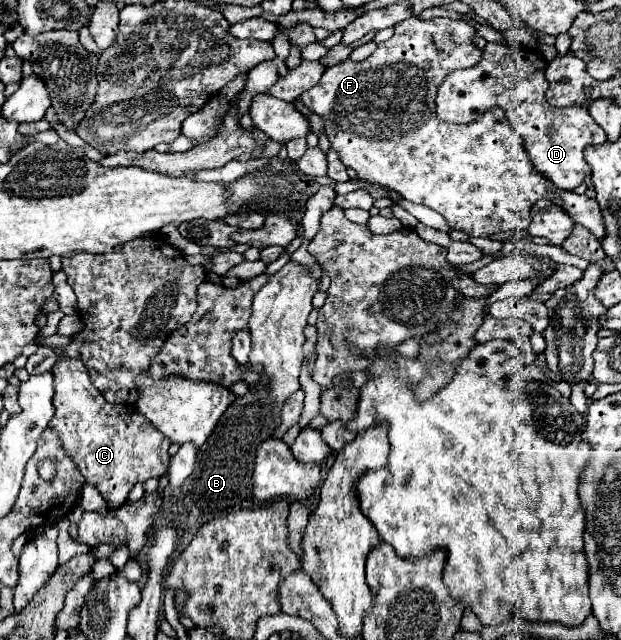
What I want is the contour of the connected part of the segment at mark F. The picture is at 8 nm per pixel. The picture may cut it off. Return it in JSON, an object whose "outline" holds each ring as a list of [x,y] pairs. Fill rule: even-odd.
{"outline":[[[434,18],[434,20],[402,20],[394,26],[394,36],[374,50],[362,62],[340,62],[326,68],[320,82],[302,92],[300,100],[306,108],[322,118],[326,124],[326,134],[330,144],[338,150],[344,166],[354,168],[358,178],[396,190],[406,200],[424,204],[446,218],[452,230],[462,230],[470,236],[492,236],[494,232],[522,231],[528,228],[529,212],[536,200],[546,198],[560,204],[576,224],[588,228],[598,240],[604,236],[604,222],[598,202],[588,196],[578,196],[576,192],[558,190],[550,180],[546,180],[524,150],[522,138],[512,130],[508,116],[500,108],[492,108],[480,120],[464,126],[454,126],[442,122],[436,116],[436,90],[444,76],[456,68],[474,66],[482,52],[476,48],[474,38],[476,28],[470,22]]]}

